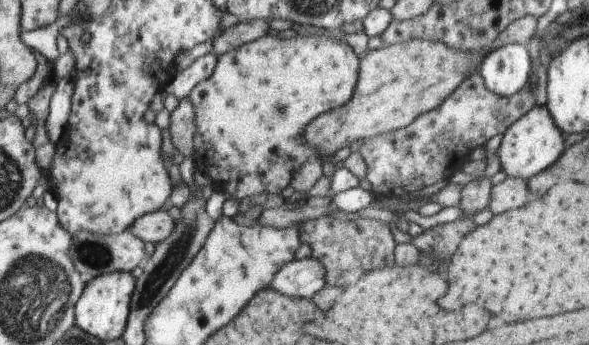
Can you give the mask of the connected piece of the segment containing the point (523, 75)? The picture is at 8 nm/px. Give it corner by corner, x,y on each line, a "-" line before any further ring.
517,43
488,49
478,68
484,85
493,94
508,97
527,84
532,72
526,46

